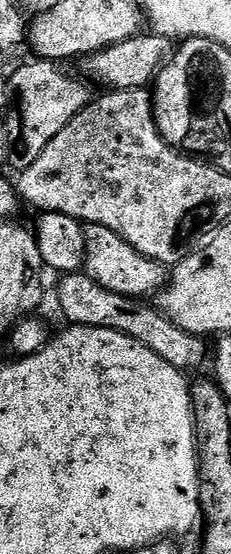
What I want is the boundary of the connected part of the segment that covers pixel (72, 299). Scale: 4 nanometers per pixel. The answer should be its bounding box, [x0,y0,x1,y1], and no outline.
[55,270,208,370]

